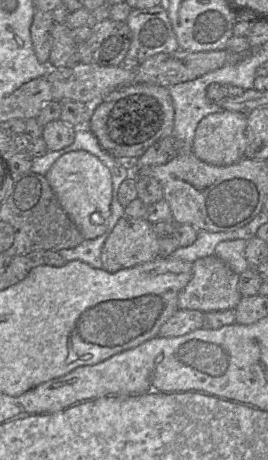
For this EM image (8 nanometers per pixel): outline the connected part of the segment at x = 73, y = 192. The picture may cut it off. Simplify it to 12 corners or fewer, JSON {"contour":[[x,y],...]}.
{"contour":[[84,150],[45,176],[84,239],[107,230],[112,177]]}

